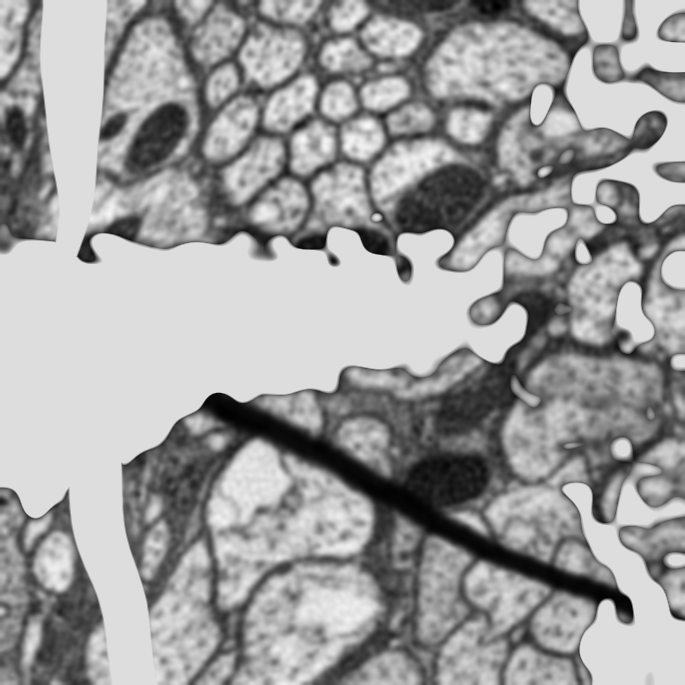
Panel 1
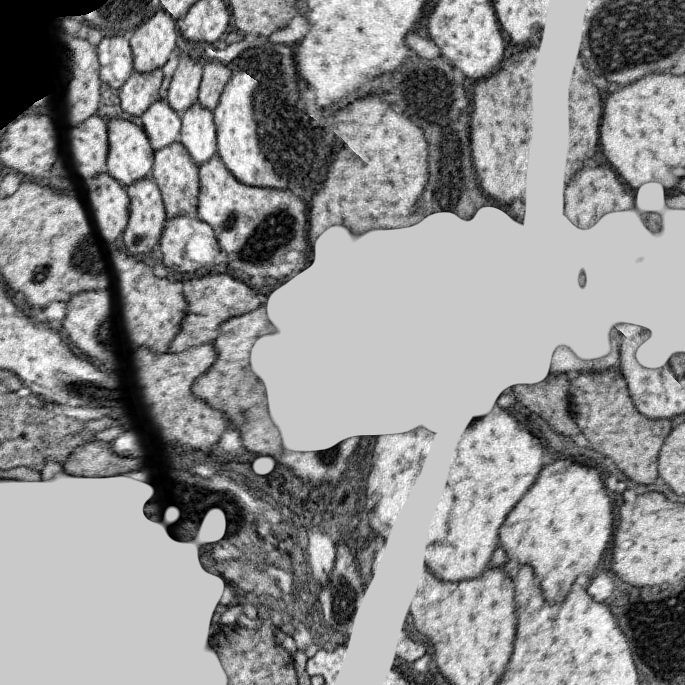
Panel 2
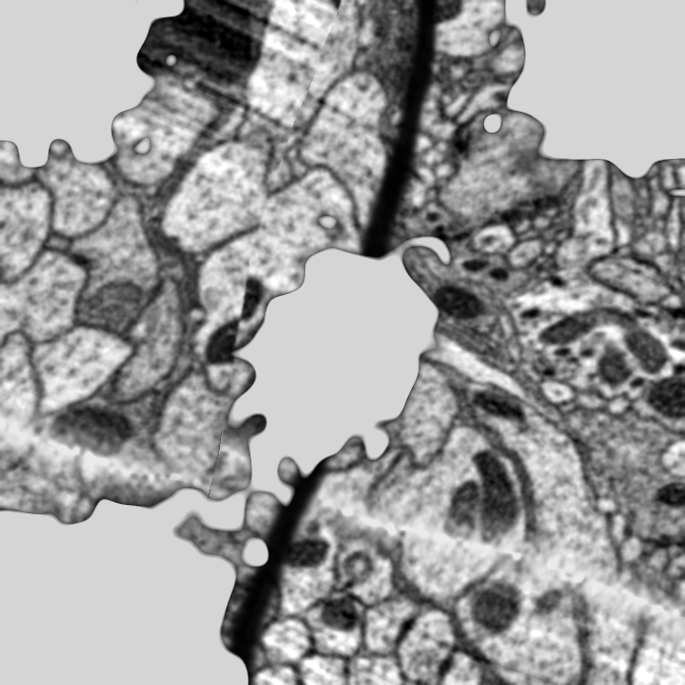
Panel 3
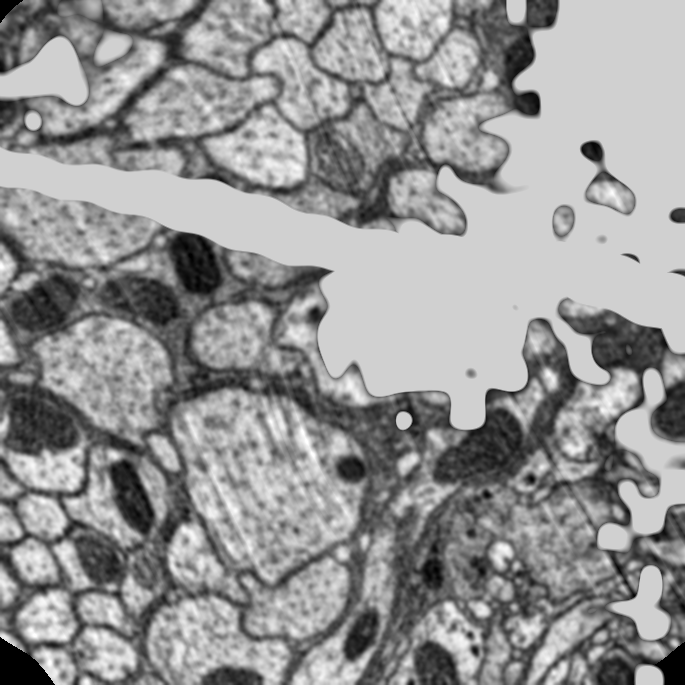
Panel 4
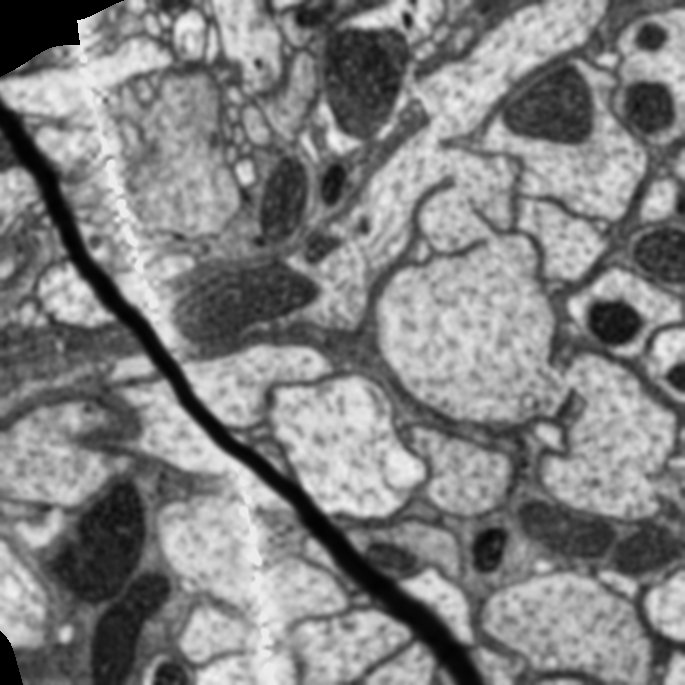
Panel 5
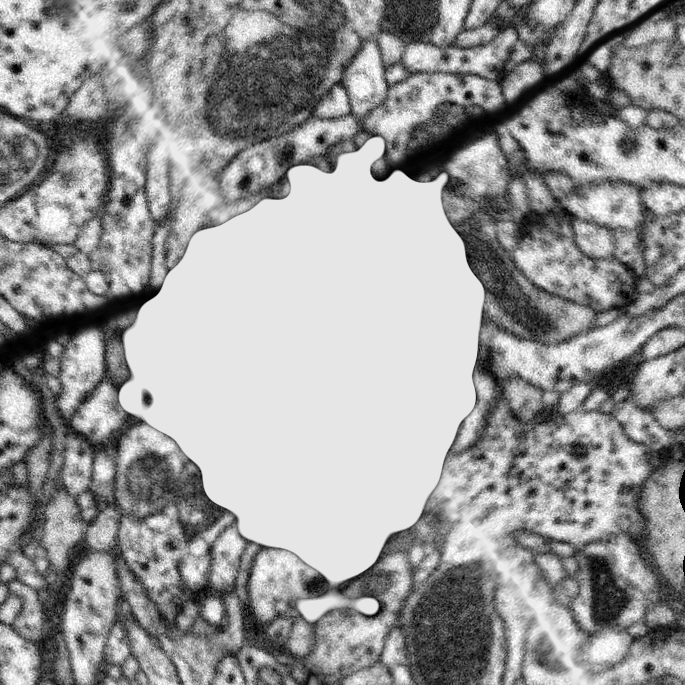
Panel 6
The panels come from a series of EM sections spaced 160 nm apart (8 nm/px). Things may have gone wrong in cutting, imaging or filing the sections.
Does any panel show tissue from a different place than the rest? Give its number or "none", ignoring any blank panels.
6

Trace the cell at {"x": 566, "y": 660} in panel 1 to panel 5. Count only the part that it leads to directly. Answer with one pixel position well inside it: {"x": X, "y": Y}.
{"x": 347, "y": 645}

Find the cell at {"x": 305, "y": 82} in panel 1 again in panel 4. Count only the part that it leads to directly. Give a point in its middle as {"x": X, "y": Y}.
{"x": 51, "y": 618}

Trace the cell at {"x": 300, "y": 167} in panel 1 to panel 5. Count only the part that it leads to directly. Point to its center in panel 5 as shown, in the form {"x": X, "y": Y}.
{"x": 676, "y": 258}

